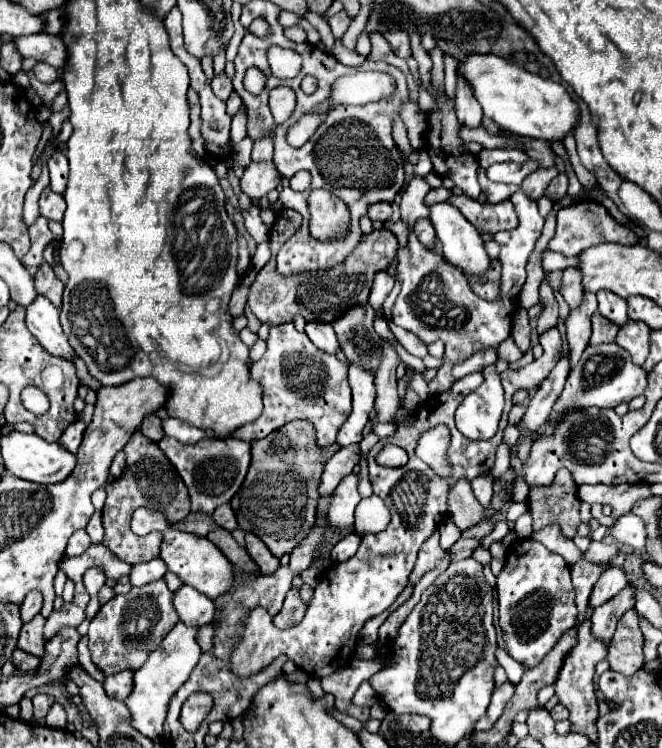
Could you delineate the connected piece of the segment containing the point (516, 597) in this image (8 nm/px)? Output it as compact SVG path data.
M534 538L514 540L508 546L508 556L502 572L496 578L498 594L498 624L504 634L508 654L526 668L540 664L540 660L556 646L560 636L576 624L574 586L570 568L560 554L550 552Z

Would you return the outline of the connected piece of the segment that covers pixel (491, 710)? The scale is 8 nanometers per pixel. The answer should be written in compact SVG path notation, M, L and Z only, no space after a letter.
M504 682L500 688L494 688L494 692L492 692L492 702L490 702L490 706L488 706L486 718L484 718L484 720L480 718L480 720L476 722L476 732L490 730L490 728L496 724L498 716L502 714L504 706L506 706L506 702L512 698L512 694L514 694L514 684L510 684L510 682Z

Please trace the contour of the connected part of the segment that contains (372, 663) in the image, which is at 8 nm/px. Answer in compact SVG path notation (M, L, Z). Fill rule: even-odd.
M376 656L376 660L356 660L354 658L340 672L334 672L332 676L322 678L322 688L328 694L334 694L338 710L342 710L342 712L346 712L350 716L356 716L362 722L368 722L370 708L354 706L350 700L352 700L354 692L358 690L358 686L364 680L368 680L370 676L374 676L380 668L382 668L382 664L380 664L380 658L378 656Z

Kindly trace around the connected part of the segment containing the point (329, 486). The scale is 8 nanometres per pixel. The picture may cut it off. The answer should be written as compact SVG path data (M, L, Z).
M358 444L340 448L326 462L326 468L324 468L324 474L322 474L322 480L320 480L320 486L318 486L318 494L330 496L336 490L336 486L340 484L340 480L344 476L348 476L358 462L360 462L360 446Z

